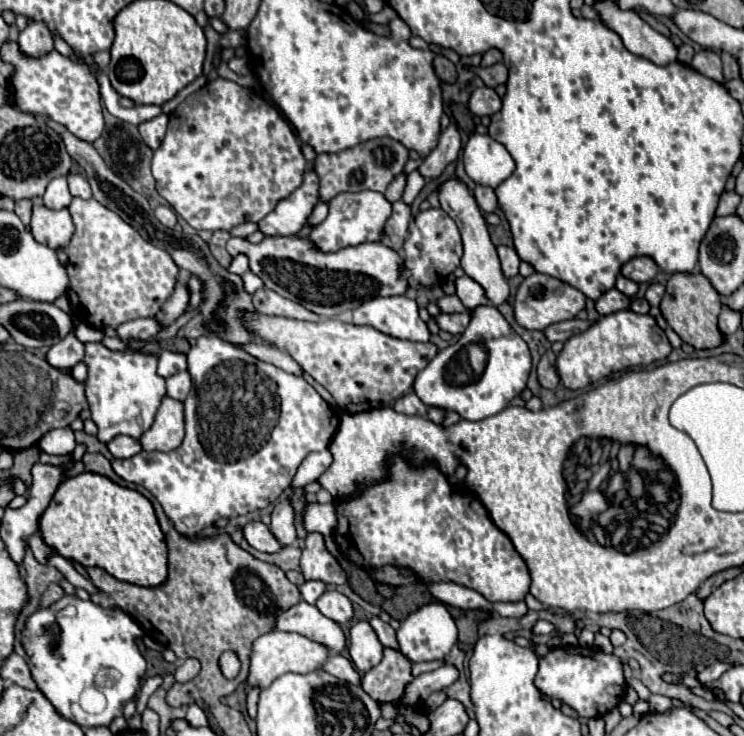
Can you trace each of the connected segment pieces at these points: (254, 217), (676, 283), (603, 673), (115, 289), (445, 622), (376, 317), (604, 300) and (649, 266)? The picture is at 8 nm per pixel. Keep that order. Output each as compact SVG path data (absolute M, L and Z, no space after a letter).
M218 77L198 95L200 99L190 97L186 103L176 107L176 111L170 115L168 133L162 145L154 151L152 175L156 179L156 191L194 229L230 231L244 221L258 223L276 207L280 199L302 185L306 159L298 149L298 141L290 125L272 105L268 105L250 89L236 85L234 81Z
M674 273L670 275L666 283L666 293L660 303L662 317L668 321L668 325L680 335L684 343L690 343L694 349L706 349L706 347L716 347L722 343L722 333L718 331L718 315L722 309L722 297L720 293L712 287L712 283L702 275L702 273Z
M556 647L544 657L538 657L538 663L536 687L540 693L550 699L560 699L580 717L602 717L622 701L626 679L616 655L606 655L596 647Z
M72 199L68 205L68 211L74 221L74 237L66 249L68 253L68 277L70 277L70 289L68 299L72 305L72 313L78 321L84 321L96 329L104 327L118 327L120 323L138 319L138 317L154 317L156 311L162 307L162 303L172 295L176 285L176 273L178 267L172 261L172 257L164 251L154 247L152 243L144 241L136 229L132 229L120 215L114 211L108 211L102 203L92 199Z
M430 603L420 607L416 613L408 615L398 629L400 651L414 663L444 659L450 653L450 649L456 645L456 639L458 639L458 629L442 603Z
M408 295L374 297L354 311L354 325L368 325L384 335L408 341L428 341L430 331L418 317L418 305Z
M616 289L606 291L596 301L596 309L598 309L600 315L610 315L610 313L616 313L616 311L622 311L622 309L628 309L628 307L630 307L630 297L626 297L624 293L620 293Z
M634 257L622 267L622 275L636 281L636 283L652 281L658 275L658 271L660 271L660 267L650 257Z

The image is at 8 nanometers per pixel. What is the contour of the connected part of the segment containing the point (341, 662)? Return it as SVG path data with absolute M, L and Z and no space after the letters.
M330 655L328 661L326 661L326 671L342 681L348 681L348 683L356 683L360 685L360 673L358 669L354 667L354 663L350 659L346 659L344 655Z

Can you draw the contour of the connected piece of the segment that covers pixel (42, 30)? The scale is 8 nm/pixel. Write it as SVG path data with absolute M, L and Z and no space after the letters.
M28 23L28 27L20 33L18 47L28 57L40 57L54 51L54 41L44 23Z

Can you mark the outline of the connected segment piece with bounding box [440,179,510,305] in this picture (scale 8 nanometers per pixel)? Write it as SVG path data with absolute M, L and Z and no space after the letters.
M450 179L440 187L440 205L456 221L456 225L460 229L460 235L464 241L464 255L462 255L464 273L468 277L472 277L476 283L480 283L480 287L484 287L484 295L488 295L488 301L492 305L502 305L510 297L510 287L508 287L508 279L502 275L496 247L490 241L488 227L486 227L484 215L478 207L476 199L470 195L470 191L466 189L464 183L460 183L458 179Z

